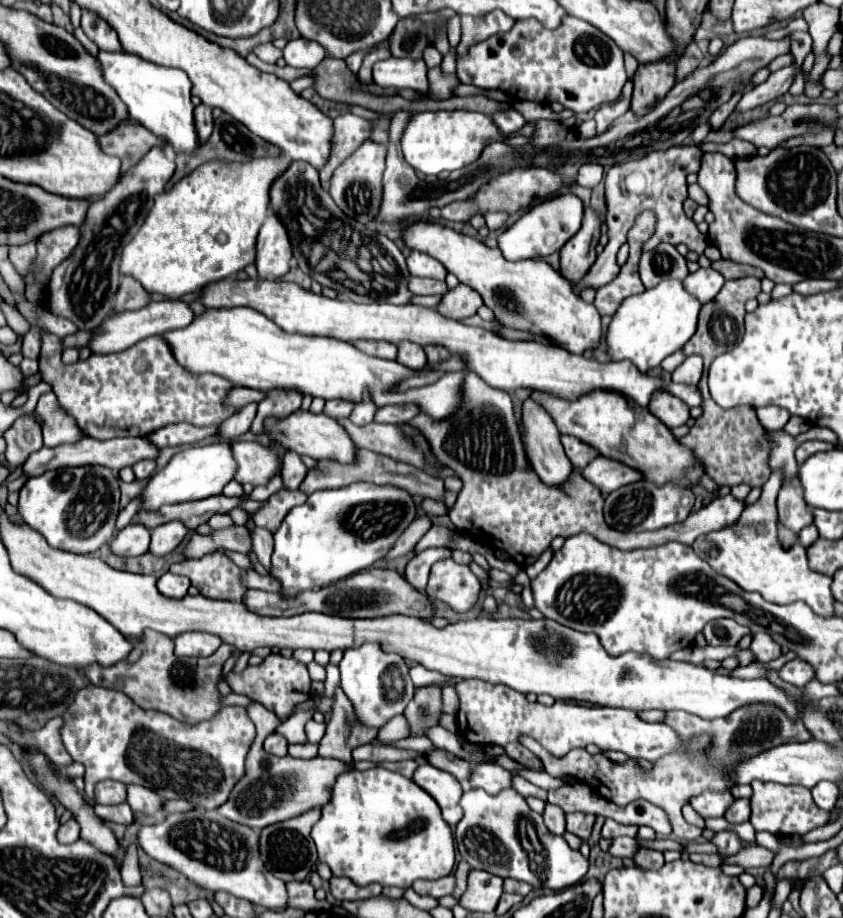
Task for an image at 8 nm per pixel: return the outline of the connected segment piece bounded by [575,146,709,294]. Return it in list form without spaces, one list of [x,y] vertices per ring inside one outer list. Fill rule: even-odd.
[[[673,146],[665,152],[649,152],[647,156],[629,160],[625,164],[617,164],[607,172],[605,178],[605,200],[607,200],[607,216],[605,222],[609,226],[609,244],[605,250],[597,256],[595,264],[589,268],[585,278],[579,286],[575,286],[575,292],[579,294],[581,288],[593,286],[599,288],[601,284],[611,282],[617,272],[619,264],[615,260],[617,250],[627,242],[627,234],[633,228],[637,214],[651,210],[657,216],[657,228],[653,236],[643,244],[643,250],[653,250],[661,242],[669,242],[673,246],[687,244],[689,250],[703,254],[703,250],[709,246],[709,240],[705,234],[697,230],[697,224],[685,216],[683,212],[683,200],[687,198],[687,174],[697,172],[701,166],[701,150],[697,146]]]

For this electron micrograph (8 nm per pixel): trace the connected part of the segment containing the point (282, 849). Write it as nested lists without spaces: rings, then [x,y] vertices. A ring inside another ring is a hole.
[[[313,808],[309,812],[303,812],[301,816],[289,818],[289,820],[279,822],[279,824],[265,826],[261,830],[259,856],[261,856],[261,862],[273,872],[273,876],[277,876],[283,882],[307,878],[313,864],[317,862],[317,850],[315,850],[315,842],[311,838],[311,826],[319,820],[319,816],[321,816],[321,810]]]

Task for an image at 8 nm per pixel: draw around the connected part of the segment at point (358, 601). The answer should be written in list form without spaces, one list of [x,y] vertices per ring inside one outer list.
[[[363,570],[357,572],[345,580],[339,580],[337,584],[329,584],[319,590],[301,592],[299,596],[285,600],[279,594],[269,594],[261,590],[247,590],[243,598],[245,608],[259,616],[295,616],[303,612],[323,612],[323,614],[335,614],[343,618],[377,618],[377,616],[389,616],[389,614],[405,614],[415,618],[427,618],[433,614],[431,600],[417,592],[413,586],[409,586],[395,570]]]

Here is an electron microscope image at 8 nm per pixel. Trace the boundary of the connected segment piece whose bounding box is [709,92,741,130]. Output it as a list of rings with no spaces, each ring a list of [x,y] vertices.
[[[735,92],[735,96],[729,100],[729,102],[725,102],[721,108],[717,108],[713,114],[711,114],[711,124],[713,124],[713,130],[715,128],[719,128],[725,120],[727,120],[727,116],[735,110],[735,106],[737,106],[737,102],[741,100],[741,92]]]

